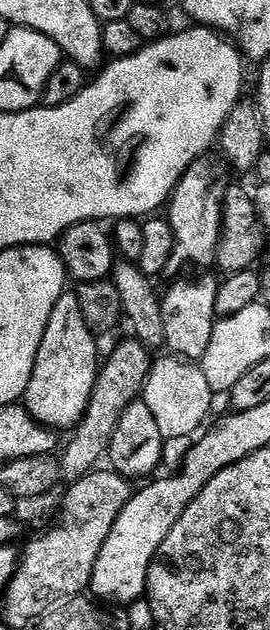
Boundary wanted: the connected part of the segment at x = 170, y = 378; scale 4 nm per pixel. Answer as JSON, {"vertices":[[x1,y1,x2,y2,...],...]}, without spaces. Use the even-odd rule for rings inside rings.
{"vertices":[[173,354,151,363,149,377,143,388,142,399,156,417,156,426,164,440,182,440,186,436,197,435,207,423,213,400,216,394,208,385,201,365,193,361,183,360]]}

